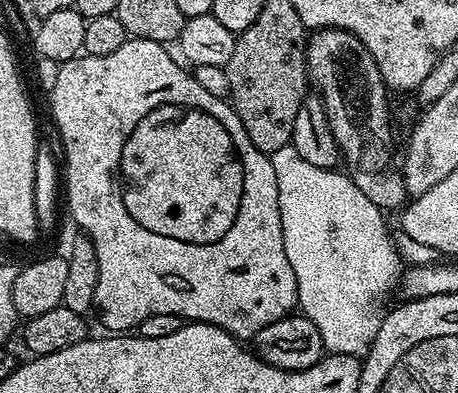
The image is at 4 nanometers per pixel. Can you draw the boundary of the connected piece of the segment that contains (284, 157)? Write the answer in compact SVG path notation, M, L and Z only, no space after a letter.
M288 143L280 150L269 153L272 162L272 170L276 170L276 190L278 191L278 205L280 206L280 222L284 230L284 254L288 254L288 262L292 265L292 274L296 274L296 290L298 291L297 307L301 315L306 316L320 330L323 349L327 353L335 356L356 356L365 357L369 352L372 342L378 333L378 327L382 324L384 307L382 308L382 299L390 291L399 287L404 263L398 257L398 248L394 245L394 240L390 237L390 232L386 229L386 220L383 209L377 208L376 205L360 191L357 179L351 178L345 171L335 170L332 168L321 168L320 166L310 165L304 158L300 158L300 153L294 149L294 145Z

